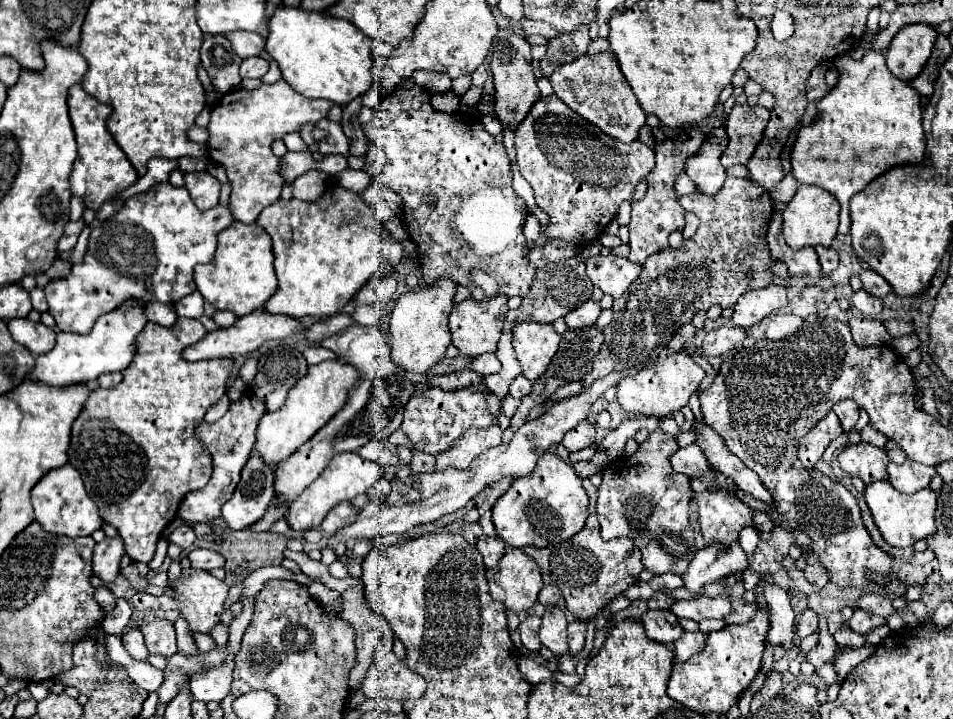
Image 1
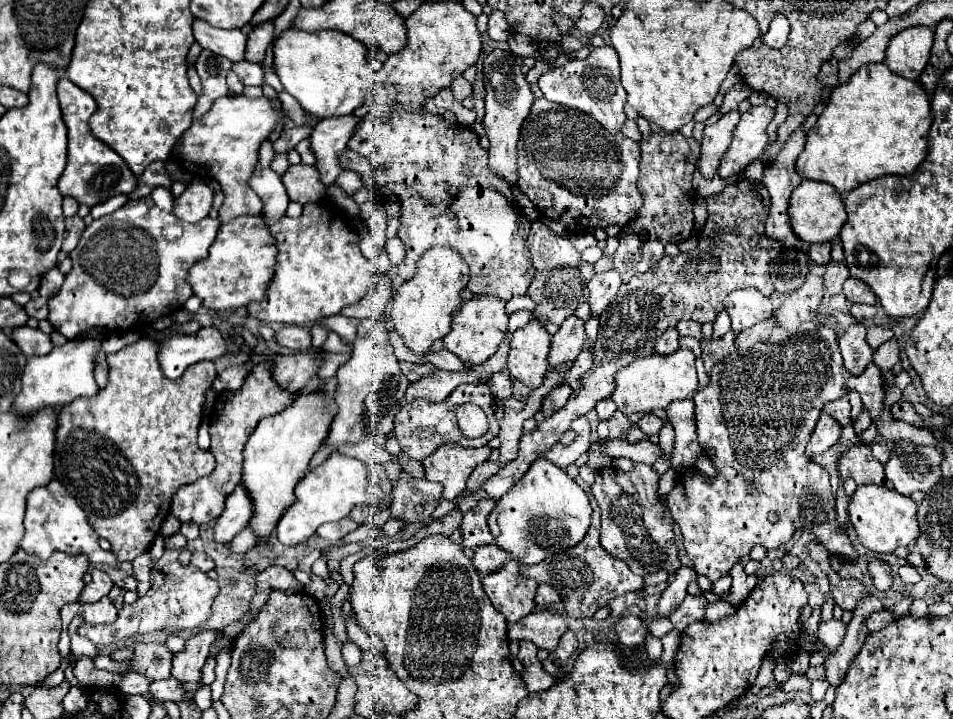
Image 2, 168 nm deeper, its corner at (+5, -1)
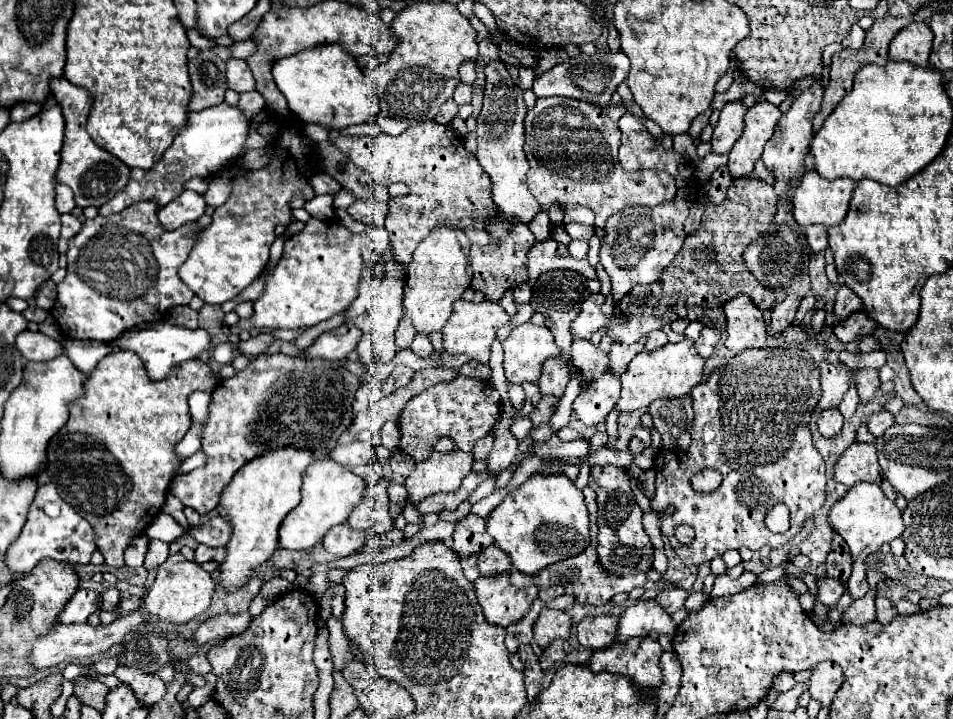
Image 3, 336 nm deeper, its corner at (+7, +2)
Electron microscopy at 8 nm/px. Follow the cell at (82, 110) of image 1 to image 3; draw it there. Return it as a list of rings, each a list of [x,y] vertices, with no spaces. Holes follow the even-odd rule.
[[[60,76],[60,78],[50,80],[50,92],[52,92],[52,96],[54,96],[56,104],[60,106],[64,120],[66,120],[64,144],[60,150],[62,158],[60,158],[60,168],[56,172],[56,180],[60,184],[66,184],[72,188],[76,206],[100,208],[112,196],[116,196],[116,192],[120,192],[126,186],[128,176],[130,176],[130,168],[124,162],[120,162],[118,158],[114,158],[110,152],[96,146],[94,140],[90,138],[90,134],[86,132],[86,120],[88,120],[90,106],[92,106],[92,94],[86,88],[78,88]]]

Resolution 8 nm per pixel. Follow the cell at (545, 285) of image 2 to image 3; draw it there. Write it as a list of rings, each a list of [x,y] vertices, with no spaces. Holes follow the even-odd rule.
[[[556,270],[556,272],[546,272],[540,276],[534,286],[532,286],[532,300],[530,306],[546,316],[546,326],[550,332],[554,332],[556,344],[560,346],[562,352],[570,350],[572,344],[572,334],[570,334],[570,324],[574,322],[576,314],[580,312],[580,304],[588,296],[586,292],[586,278],[582,274],[576,274],[572,270]]]

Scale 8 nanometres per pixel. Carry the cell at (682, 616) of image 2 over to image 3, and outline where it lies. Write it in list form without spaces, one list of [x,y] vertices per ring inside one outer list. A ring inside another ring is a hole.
[[[668,588],[662,590],[654,600],[658,606],[662,606],[668,614],[674,614],[676,610],[684,608],[684,600],[688,598],[688,590],[680,590],[680,588]]]

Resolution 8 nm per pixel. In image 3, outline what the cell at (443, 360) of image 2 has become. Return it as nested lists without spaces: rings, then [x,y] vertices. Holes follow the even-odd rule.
[[[416,334],[414,342],[410,344],[410,350],[416,356],[430,356],[432,354],[432,344],[430,344],[430,340],[428,340],[426,334]]]

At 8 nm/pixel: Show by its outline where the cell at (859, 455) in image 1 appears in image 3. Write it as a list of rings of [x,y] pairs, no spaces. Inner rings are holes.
[[[852,444],[836,464],[836,482],[848,488],[852,488],[858,482],[872,482],[878,484],[890,500],[898,498],[898,492],[880,472],[874,444]]]

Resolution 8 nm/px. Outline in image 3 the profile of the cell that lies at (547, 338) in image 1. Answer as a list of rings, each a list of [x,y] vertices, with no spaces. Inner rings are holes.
[[[532,322],[514,328],[502,342],[502,348],[504,372],[512,384],[538,382],[542,364],[548,358],[560,356],[552,332],[546,326],[534,326]]]

